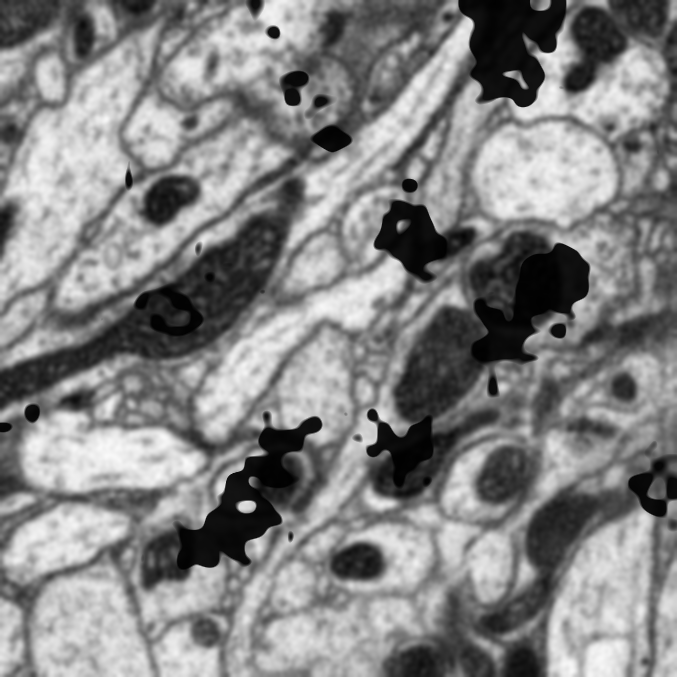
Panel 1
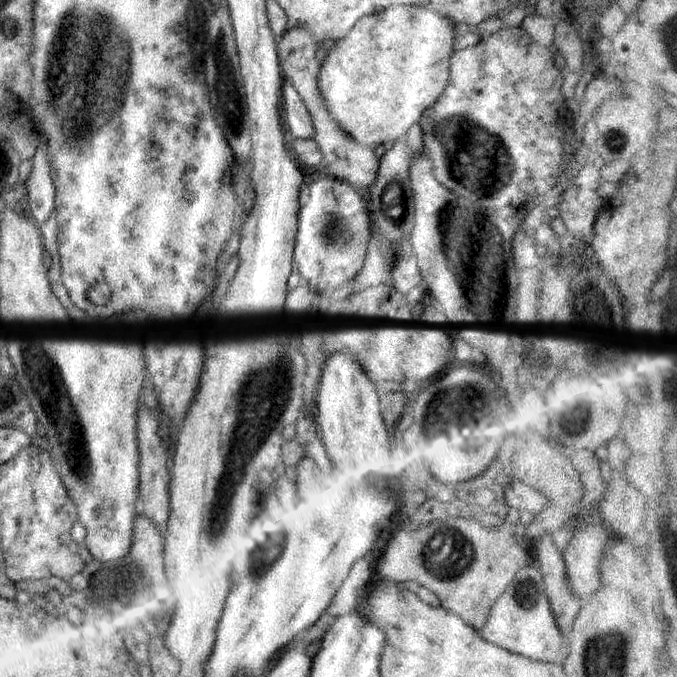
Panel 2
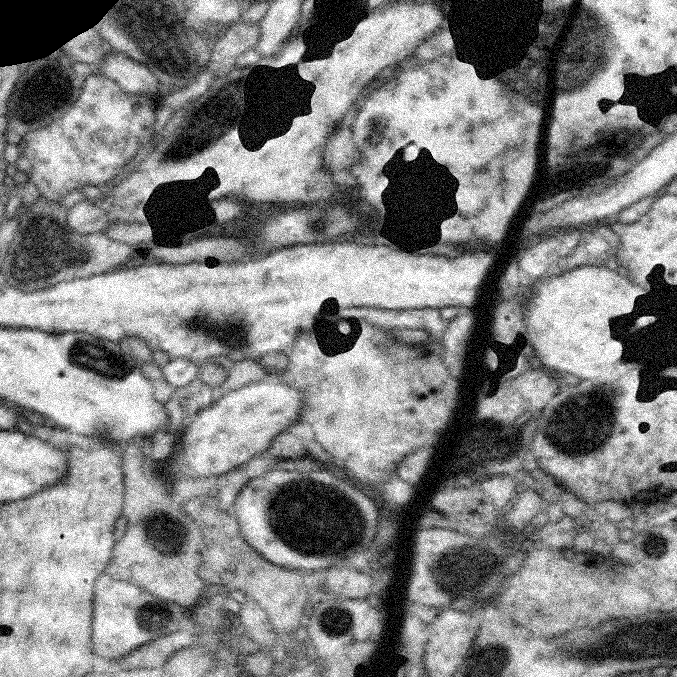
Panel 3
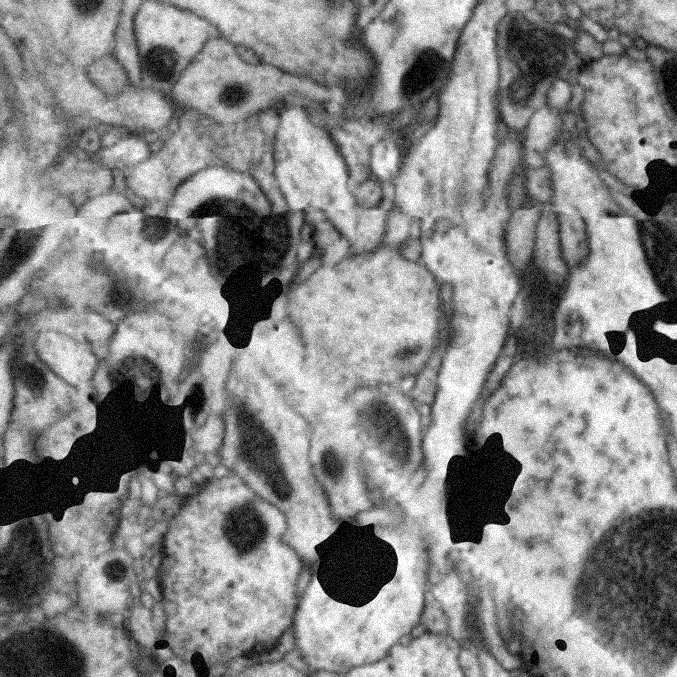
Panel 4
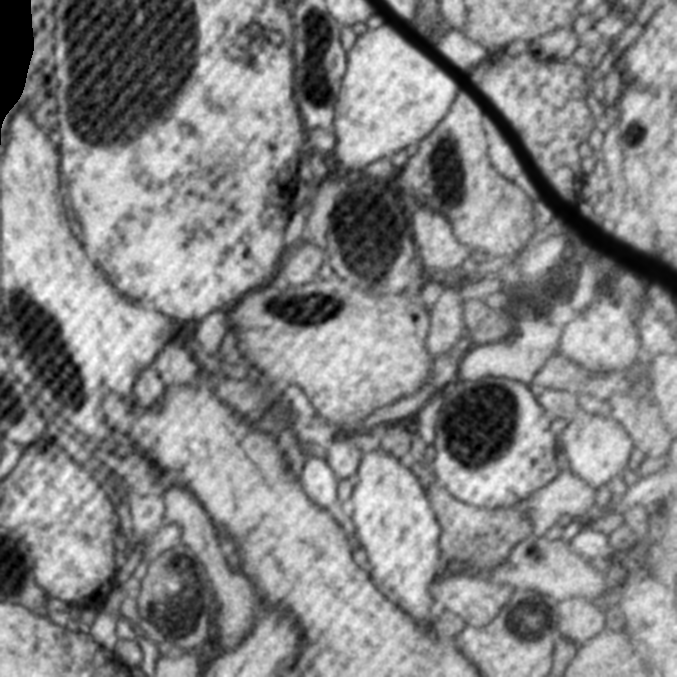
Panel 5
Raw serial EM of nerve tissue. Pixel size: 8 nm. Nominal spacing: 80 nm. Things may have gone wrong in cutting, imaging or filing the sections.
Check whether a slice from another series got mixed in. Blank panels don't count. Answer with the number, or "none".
none

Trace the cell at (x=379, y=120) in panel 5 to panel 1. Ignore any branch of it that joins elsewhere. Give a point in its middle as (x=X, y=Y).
(x=556, y=172)

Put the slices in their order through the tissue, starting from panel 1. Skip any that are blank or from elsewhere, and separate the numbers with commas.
1, 2, 3, 4, 5

